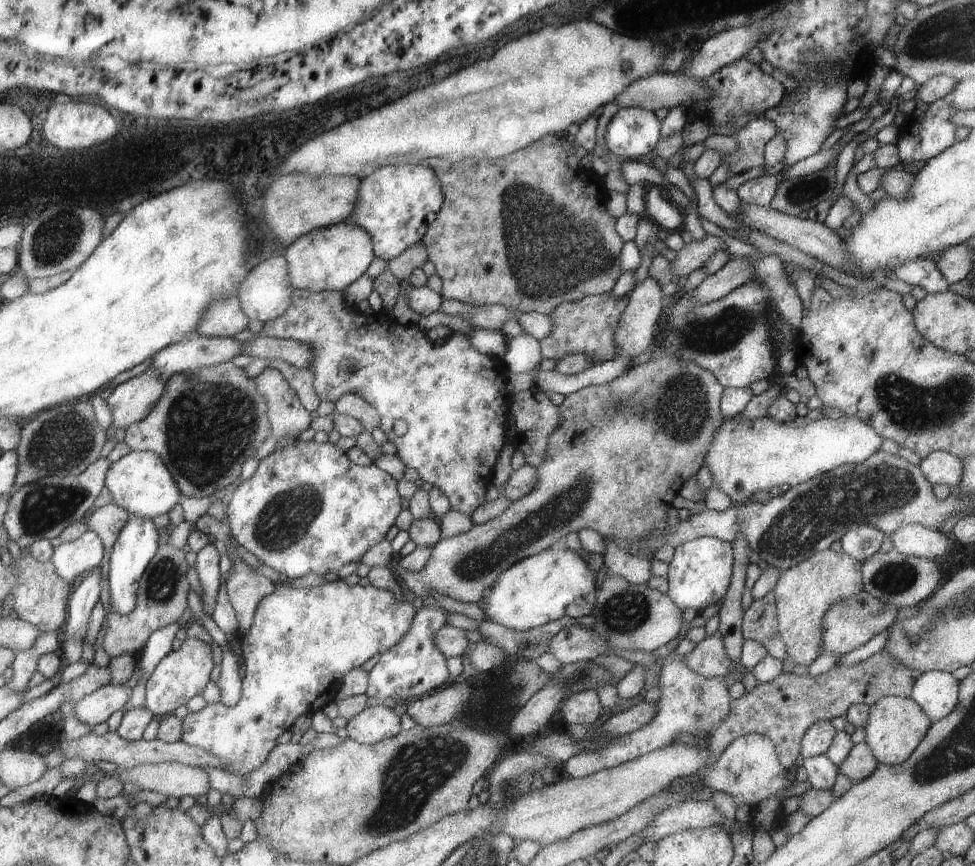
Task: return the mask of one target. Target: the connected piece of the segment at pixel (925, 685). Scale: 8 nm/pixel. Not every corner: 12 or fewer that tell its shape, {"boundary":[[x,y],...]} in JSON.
{"boundary":[[925,671],[910,697],[933,722],[955,708],[953,673]]}

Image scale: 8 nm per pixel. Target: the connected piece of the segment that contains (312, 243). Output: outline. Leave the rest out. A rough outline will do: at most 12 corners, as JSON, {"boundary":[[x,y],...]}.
{"boundary":[[351,219],[286,246],[293,289],[342,291],[374,257]]}

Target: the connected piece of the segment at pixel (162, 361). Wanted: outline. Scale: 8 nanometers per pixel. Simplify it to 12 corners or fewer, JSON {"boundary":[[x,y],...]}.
{"boundary":[[196,332],[158,350],[153,367],[172,374],[230,361],[243,341]]}

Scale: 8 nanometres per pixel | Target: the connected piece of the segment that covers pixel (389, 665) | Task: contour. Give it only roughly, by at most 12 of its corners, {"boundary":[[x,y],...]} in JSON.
{"boundary":[[445,609],[416,611],[379,656],[364,692],[408,702],[449,678],[432,634]]}

